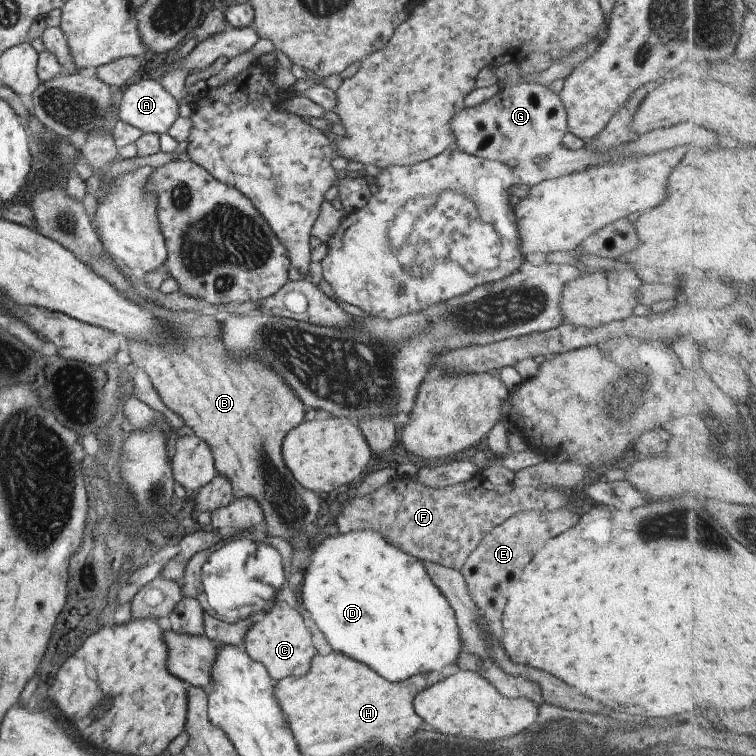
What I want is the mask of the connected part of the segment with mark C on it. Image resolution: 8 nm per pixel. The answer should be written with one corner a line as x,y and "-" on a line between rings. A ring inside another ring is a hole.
275,601
270,611
258,615
255,624
243,636
243,651
251,660
263,664
272,680
282,681
285,676
303,676
317,653
311,639
311,630
303,624
301,614
285,602

